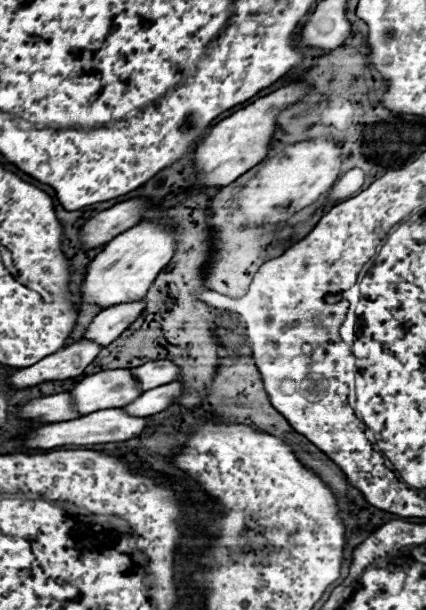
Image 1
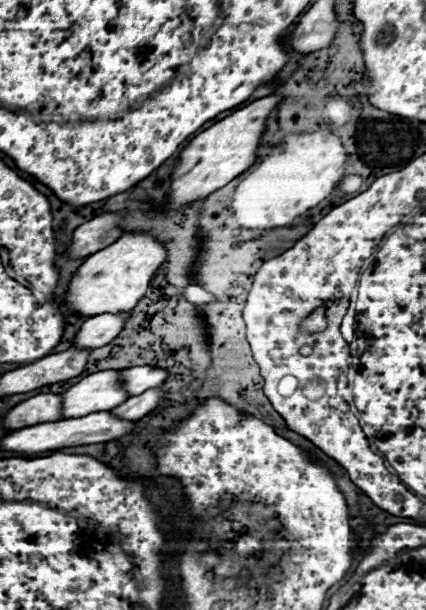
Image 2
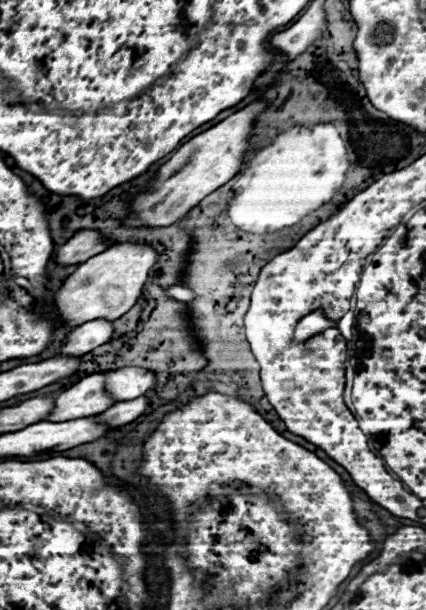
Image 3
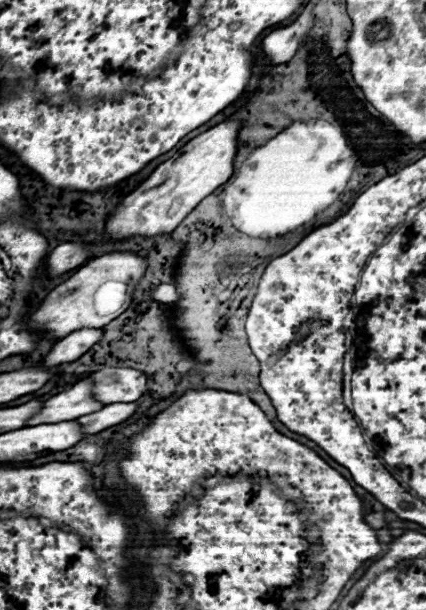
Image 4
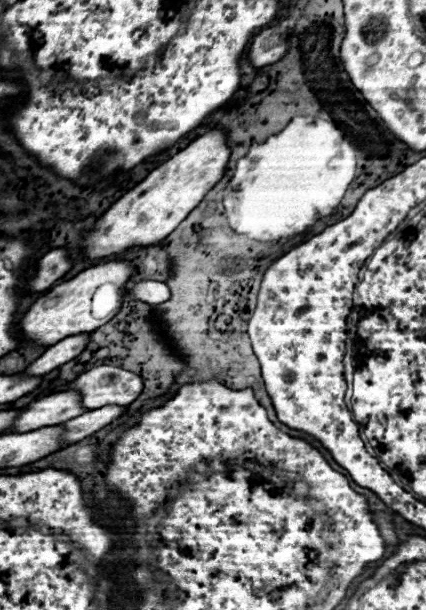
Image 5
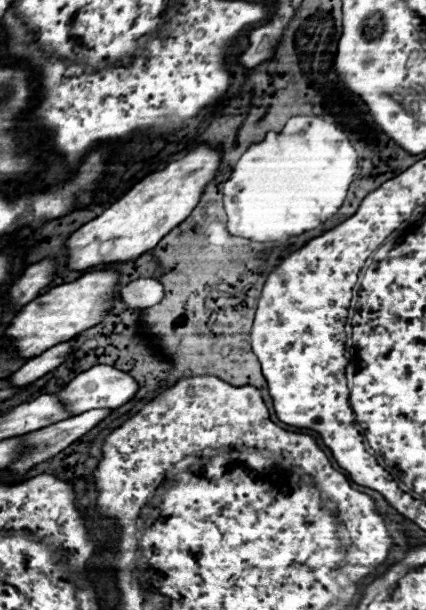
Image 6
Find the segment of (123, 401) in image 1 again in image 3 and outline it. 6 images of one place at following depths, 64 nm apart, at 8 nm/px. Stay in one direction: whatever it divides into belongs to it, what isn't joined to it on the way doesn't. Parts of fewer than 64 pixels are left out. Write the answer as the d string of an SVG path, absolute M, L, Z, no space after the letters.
M90 374L82 378L72 388L56 396L56 406L48 416L50 422L62 422L64 418L84 418L90 414L100 414L114 406L114 400L106 392L106 374Z

